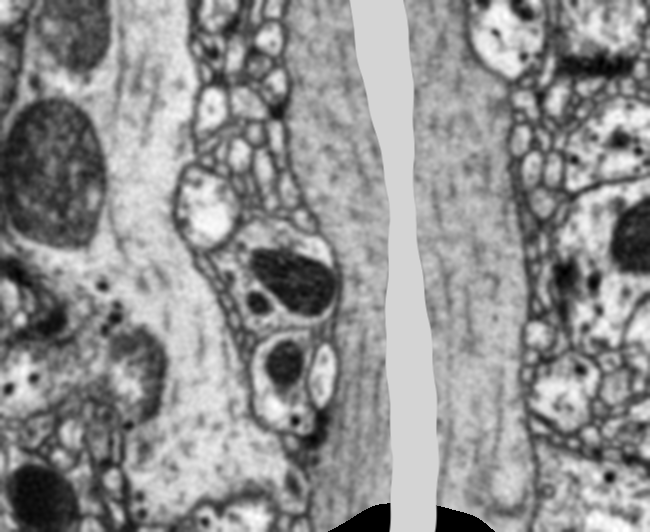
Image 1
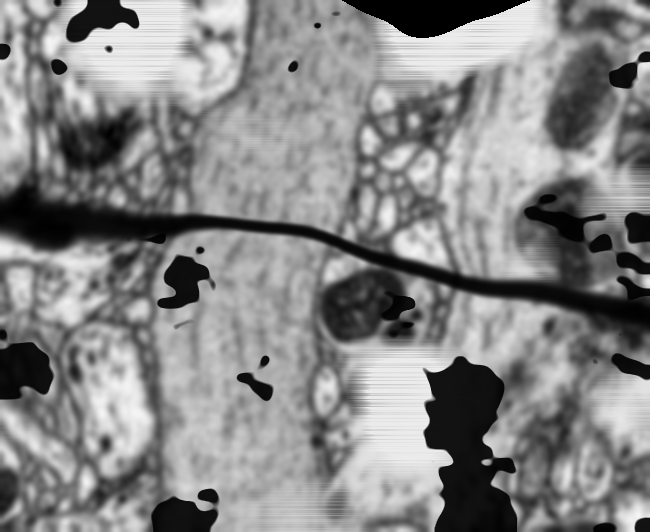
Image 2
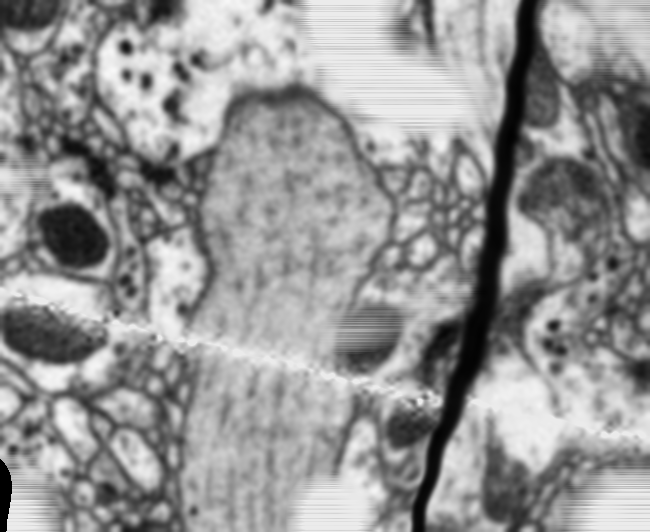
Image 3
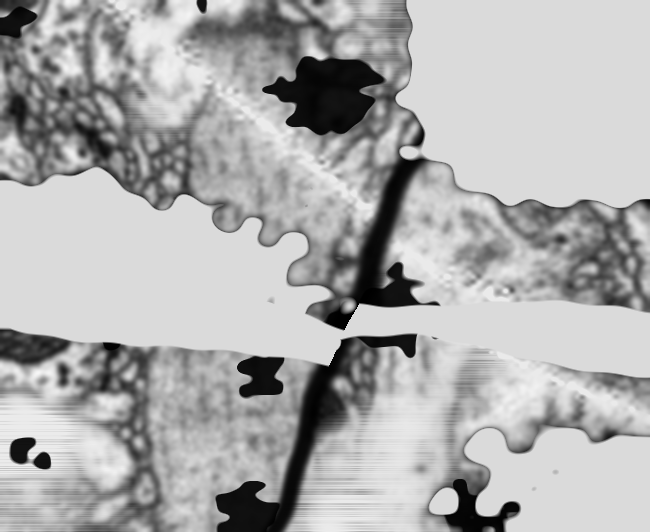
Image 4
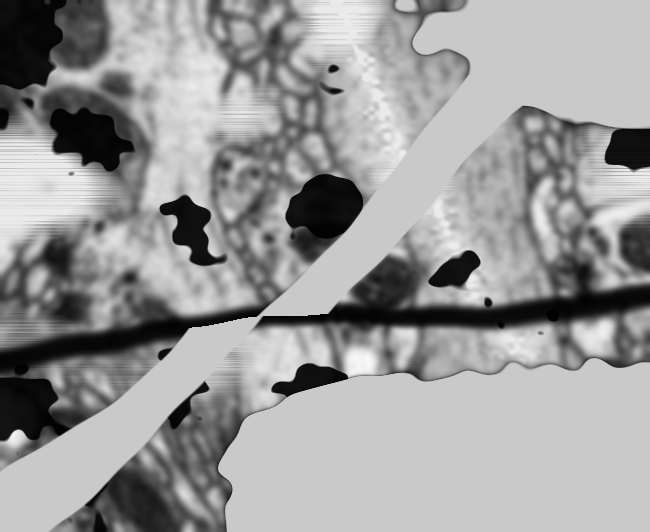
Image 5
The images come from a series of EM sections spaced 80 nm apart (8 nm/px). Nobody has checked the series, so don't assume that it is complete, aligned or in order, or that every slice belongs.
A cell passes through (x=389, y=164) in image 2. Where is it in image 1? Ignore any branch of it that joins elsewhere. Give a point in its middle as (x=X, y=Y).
(x=244, y=104)

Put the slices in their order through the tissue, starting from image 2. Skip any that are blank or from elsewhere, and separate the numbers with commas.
2, 1, 5, 4, 3

